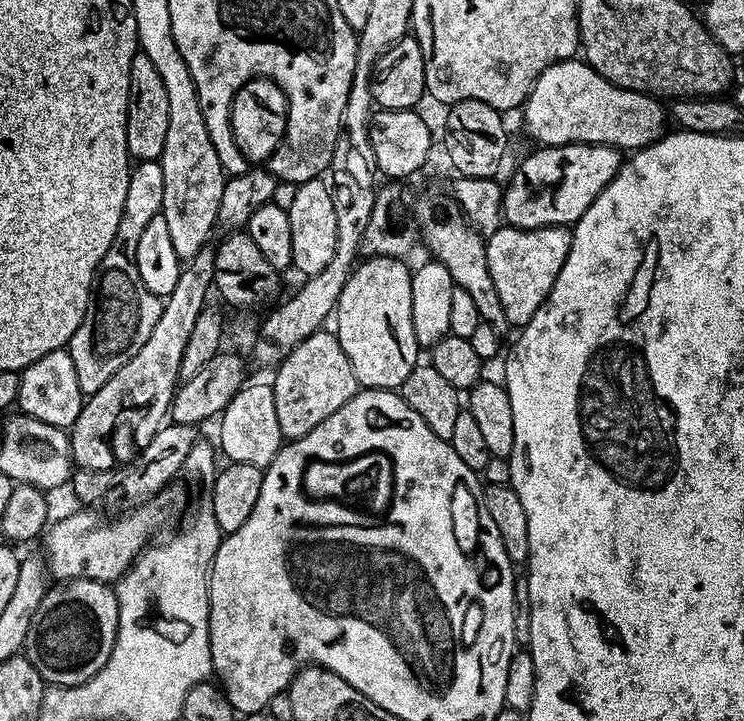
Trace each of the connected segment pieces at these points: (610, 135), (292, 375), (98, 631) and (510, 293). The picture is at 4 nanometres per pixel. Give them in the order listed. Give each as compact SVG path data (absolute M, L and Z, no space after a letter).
M573 58L552 64L539 76L522 105L522 113L529 134L540 146L608 144L635 150L665 135L666 108L660 104L663 103L655 96L614 86L583 59Z
M321 330L310 334L296 349L280 363L279 368L275 369L276 380L271 381L272 393L274 394L274 410L278 410L278 426L280 435L285 441L297 440L299 436L310 434L314 426L326 422L334 410L346 406L350 398L356 395L358 385L354 366L350 366L350 358L346 358L346 350L338 342L335 331Z
M83 578L53 583L30 622L23 651L49 685L84 684L106 666L106 658L114 650L119 613L116 590L111 583Z
M555 224L549 228L513 228L502 226L493 236L487 237L484 249L486 262L490 266L490 278L494 278L494 290L498 290L498 302L502 302L502 314L510 325L523 326L534 318L534 314L544 304L550 294L554 282L558 278L558 270L566 262L566 254L570 254L572 228Z

